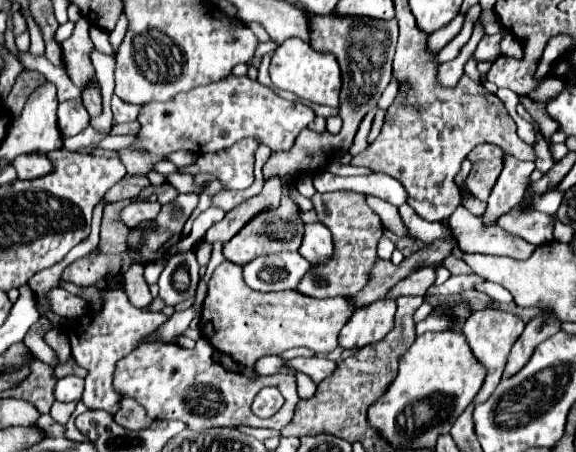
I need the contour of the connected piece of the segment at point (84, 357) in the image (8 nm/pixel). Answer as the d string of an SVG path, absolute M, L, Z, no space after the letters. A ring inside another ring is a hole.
M105 289L105 301L99 313L89 313L89 317L81 317L81 319L69 319L63 325L63 331L67 331L73 347L73 359L83 369L87 369L85 393L81 401L89 409L105 409L109 413L115 413L119 409L121 395L117 395L113 389L115 363L127 353L131 353L139 345L139 341L151 335L163 321L167 321L167 315L163 313L149 313L133 307L127 301L123 289Z

